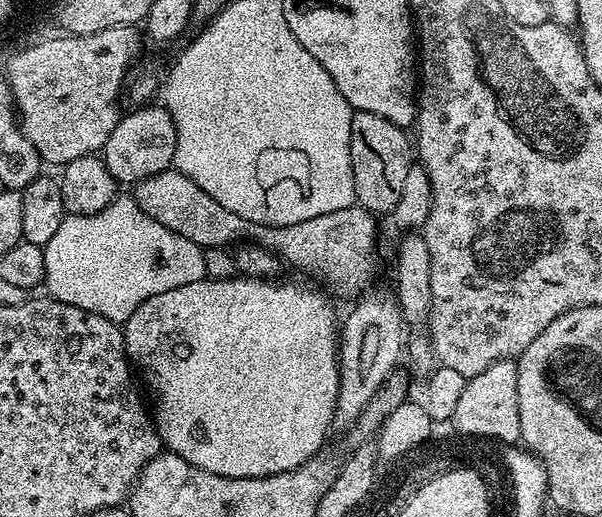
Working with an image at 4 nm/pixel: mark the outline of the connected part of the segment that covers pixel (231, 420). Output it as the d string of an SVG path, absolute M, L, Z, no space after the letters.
M206 276L200 282L195 284L183 284L183 288L171 288L171 292L159 292L159 296L151 296L131 312L131 316L123 324L123 333L125 335L125 353L132 365L145 377L145 382L149 385L149 390L153 393L153 406L151 402L151 417L157 427L157 434L161 437L164 449L170 454L178 454L187 464L195 468L203 468L203 472L215 472L215 476L227 476L228 478L262 478L299 468L308 458L322 453L325 437L331 434L333 425L333 413L337 403L337 389L339 388L339 378L341 371L339 369L339 322L333 319L333 306L317 290L312 290L309 286L300 286L297 282L273 282L263 278L247 278L236 276L237 278L212 278Z

